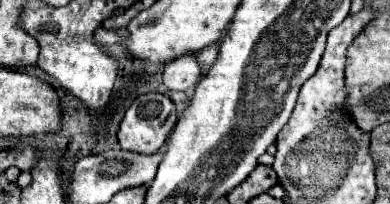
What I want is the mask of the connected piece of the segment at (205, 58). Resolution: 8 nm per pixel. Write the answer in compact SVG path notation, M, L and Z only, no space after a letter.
M218 41L218 43L214 43L214 45L208 45L208 47L204 47L204 49L198 53L198 61L200 61L200 65L202 65L202 71L204 71L204 73L206 73L206 71L208 71L208 67L214 63L218 45L220 45L220 41Z

